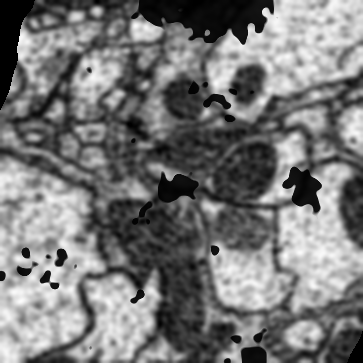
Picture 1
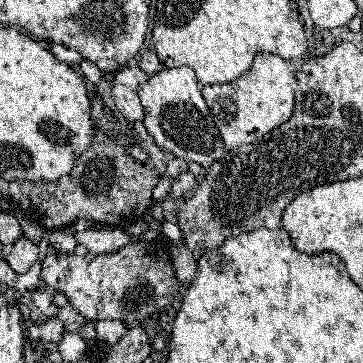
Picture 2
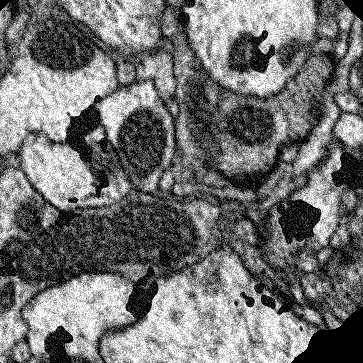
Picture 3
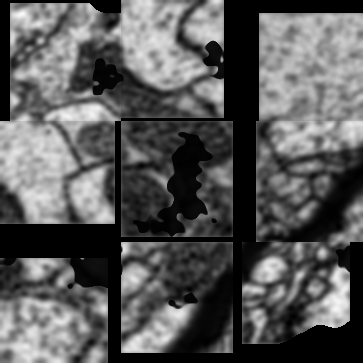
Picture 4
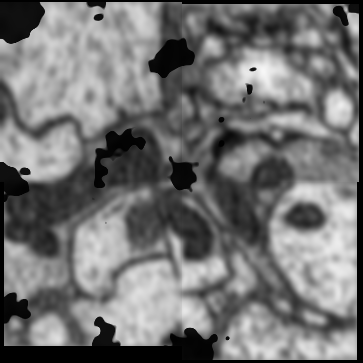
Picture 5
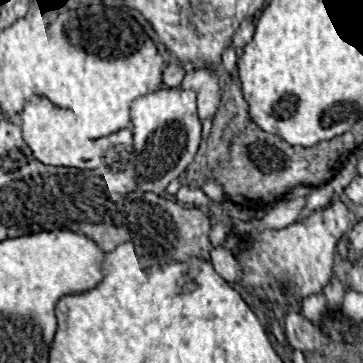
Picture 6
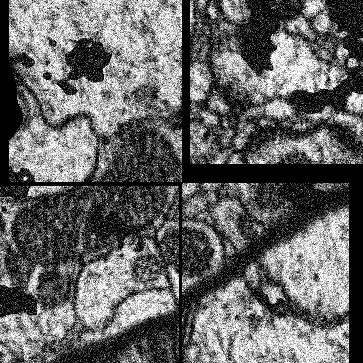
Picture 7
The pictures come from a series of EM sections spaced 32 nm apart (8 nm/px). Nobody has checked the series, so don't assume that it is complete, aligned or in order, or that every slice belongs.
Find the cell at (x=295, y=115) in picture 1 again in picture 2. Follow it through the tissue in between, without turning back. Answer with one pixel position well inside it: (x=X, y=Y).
(x=125, y=97)

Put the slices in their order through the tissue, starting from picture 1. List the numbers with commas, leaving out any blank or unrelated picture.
1, 4, 5, 3, 7, 6, 2

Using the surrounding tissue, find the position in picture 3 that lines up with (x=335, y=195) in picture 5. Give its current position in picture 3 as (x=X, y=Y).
(x=279, y=58)

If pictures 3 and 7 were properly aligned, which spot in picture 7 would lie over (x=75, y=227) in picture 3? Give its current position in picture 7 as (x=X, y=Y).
(x=84, y=243)

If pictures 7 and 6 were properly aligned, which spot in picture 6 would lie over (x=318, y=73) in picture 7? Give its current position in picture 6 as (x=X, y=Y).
(x=329, y=231)

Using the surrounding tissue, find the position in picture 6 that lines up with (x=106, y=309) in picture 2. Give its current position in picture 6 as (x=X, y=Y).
(x=308, y=282)

